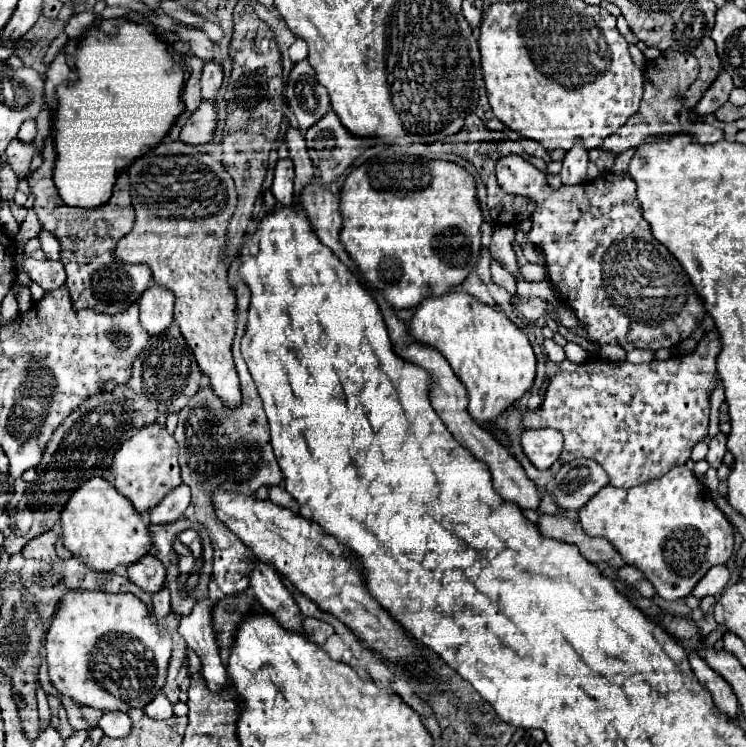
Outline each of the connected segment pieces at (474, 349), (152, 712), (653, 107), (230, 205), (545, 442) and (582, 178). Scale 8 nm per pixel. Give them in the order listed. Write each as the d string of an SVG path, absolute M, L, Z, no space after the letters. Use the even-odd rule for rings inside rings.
M465 291L423 299L409 321L409 335L443 353L453 373L467 389L467 411L475 421L495 419L533 385L535 353L525 333L503 309L485 305Z
M159 693L151 701L151 705L147 705L143 709L143 713L149 715L149 717L153 717L153 719L169 719L169 717L173 717L173 705L169 703L169 699L163 693Z
M665 51L657 59L647 61L643 69L643 79L645 79L645 93L639 105L639 111L629 119L625 125L623 133L615 133L613 137L605 137L603 145L599 147L601 151L609 151L613 155L621 155L623 151L637 147L643 139L653 137L653 135L667 135L667 133L677 133L679 125L695 125L701 115L697 115L693 109L683 107L683 95L689 89L689 85L697 79L697 59L677 53L677 51ZM641 127L645 127L645 133L641 133Z
M147 153L129 165L127 175L131 179L135 225L121 237L113 257L123 263L149 265L153 281L175 293L175 321L193 349L201 371L209 375L213 391L225 405L237 407L241 391L231 357L235 295L227 283L227 267L219 257L225 245L227 221L237 205L233 179L223 169L217 153L165 157ZM207 209L219 209L219 213L209 213Z
M527 429L521 433L521 447L537 469L549 469L561 455L563 437L555 429Z
M573 145L573 149L567 151L563 159L563 169L561 169L561 179L563 185L577 185L587 181L587 149L583 145Z

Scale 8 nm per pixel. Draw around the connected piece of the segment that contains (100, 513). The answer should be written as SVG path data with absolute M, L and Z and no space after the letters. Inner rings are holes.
M91 477L73 491L59 513L59 523L63 547L95 571L113 571L117 565L131 565L147 555L151 547L151 535L143 517L133 509L131 501L117 493L103 477Z

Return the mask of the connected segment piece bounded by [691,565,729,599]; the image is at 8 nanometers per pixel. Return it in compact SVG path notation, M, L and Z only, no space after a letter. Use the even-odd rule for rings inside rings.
M717 565L705 573L705 577L695 585L691 595L703 599L705 595L719 595L729 581L729 571L723 565Z

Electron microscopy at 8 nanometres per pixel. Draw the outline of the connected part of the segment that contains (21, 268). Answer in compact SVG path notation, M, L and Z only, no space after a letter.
M21 257L17 261L17 271L27 273L43 289L57 289L57 285L61 287L65 283L65 269L61 261L51 259L39 261L31 257Z

